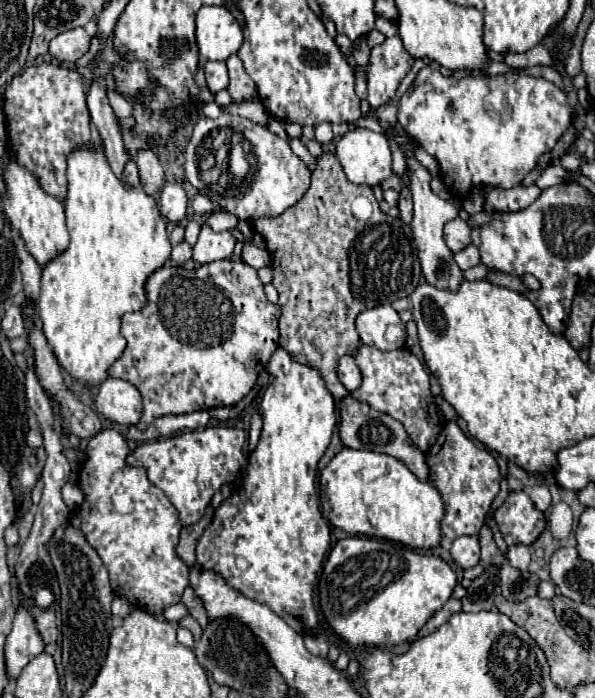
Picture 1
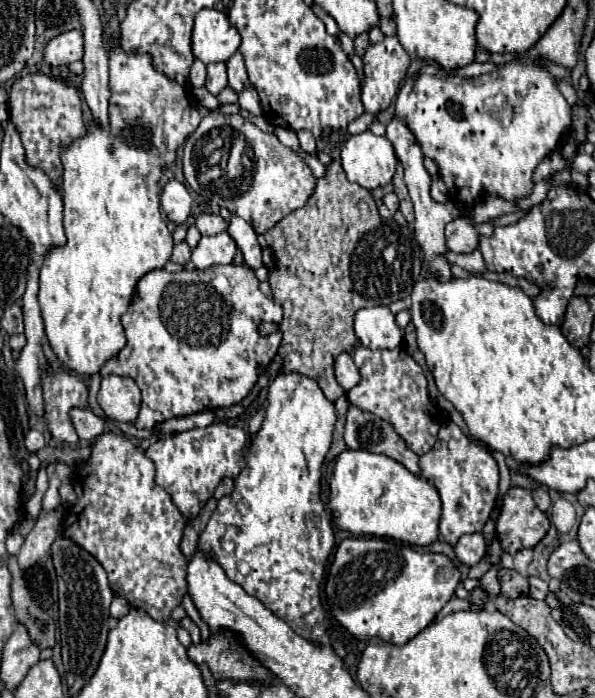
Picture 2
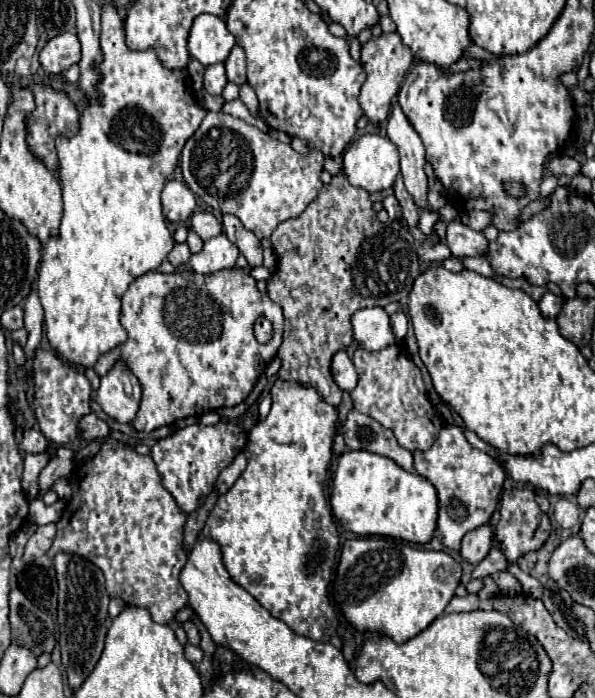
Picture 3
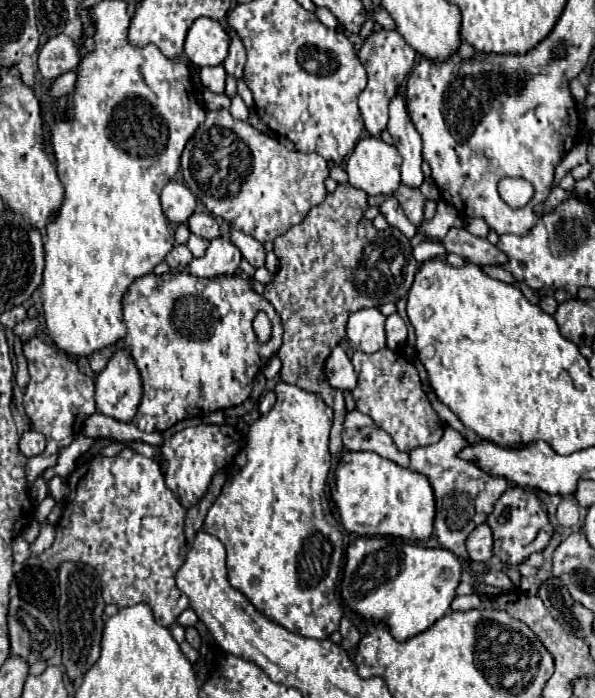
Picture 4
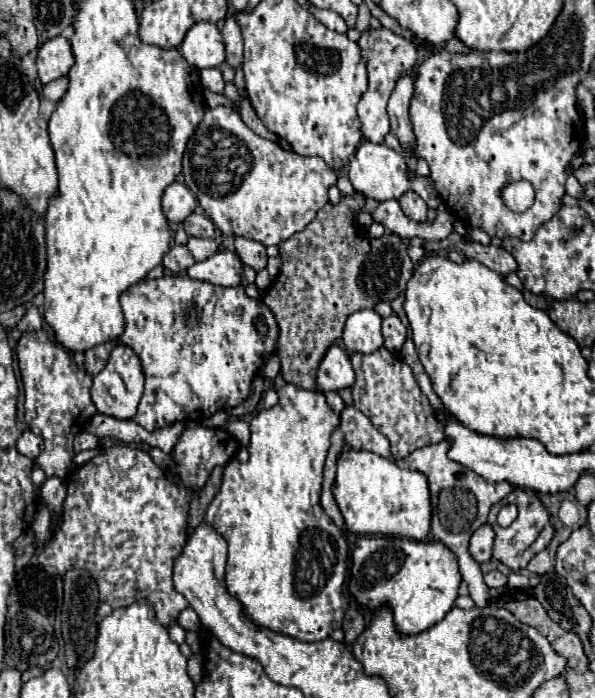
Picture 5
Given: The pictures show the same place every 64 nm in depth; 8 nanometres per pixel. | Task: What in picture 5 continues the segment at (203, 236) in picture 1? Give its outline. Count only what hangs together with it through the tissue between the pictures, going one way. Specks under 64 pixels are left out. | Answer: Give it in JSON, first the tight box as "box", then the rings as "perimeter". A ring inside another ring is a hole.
{"box":[186,248,242,286],"perimeter":[[[218,248],[218,252],[204,262],[194,262],[186,274],[194,280],[206,280],[220,286],[236,286],[242,280],[242,262],[236,252]]]}

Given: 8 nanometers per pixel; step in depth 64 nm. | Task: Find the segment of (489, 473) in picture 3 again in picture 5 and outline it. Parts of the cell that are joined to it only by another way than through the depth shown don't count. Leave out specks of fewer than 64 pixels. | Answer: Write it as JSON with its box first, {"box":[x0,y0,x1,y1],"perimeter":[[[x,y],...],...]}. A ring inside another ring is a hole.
{"box":[406,440,512,606],"perimeter":[[[448,440],[418,448],[406,458],[406,466],[410,470],[424,472],[424,476],[428,478],[430,494],[432,494],[432,540],[446,544],[456,554],[462,578],[468,584],[472,600],[476,602],[476,606],[488,606],[490,604],[488,586],[482,580],[478,562],[472,560],[472,556],[468,552],[468,540],[478,526],[486,524],[492,504],[496,504],[508,492],[512,492],[512,486],[508,482],[486,482],[474,470],[470,470],[458,462],[452,462],[448,458],[448,450],[450,450]]]}

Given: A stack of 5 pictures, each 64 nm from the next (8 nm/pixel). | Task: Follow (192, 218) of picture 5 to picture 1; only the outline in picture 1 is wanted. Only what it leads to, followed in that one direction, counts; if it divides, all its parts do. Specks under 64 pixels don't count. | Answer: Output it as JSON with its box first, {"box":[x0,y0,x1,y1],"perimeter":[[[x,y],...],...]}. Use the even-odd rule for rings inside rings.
{"box":[206,212,238,232],"perimeter":[[[212,212],[210,218],[206,220],[206,224],[216,232],[234,230],[236,224],[238,224],[238,218],[234,214],[230,214],[230,212]]]}

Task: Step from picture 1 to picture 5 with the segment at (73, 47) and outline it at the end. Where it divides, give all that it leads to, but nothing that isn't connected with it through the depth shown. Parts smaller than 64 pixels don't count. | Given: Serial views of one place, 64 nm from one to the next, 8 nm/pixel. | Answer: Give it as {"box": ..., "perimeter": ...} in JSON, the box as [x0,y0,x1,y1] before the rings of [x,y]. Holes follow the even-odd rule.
{"box":[38,36,74,84],"perimeter":[[[56,36],[40,46],[38,58],[38,78],[42,84],[48,84],[60,76],[66,76],[68,70],[74,66],[74,54],[72,46],[64,36]]]}

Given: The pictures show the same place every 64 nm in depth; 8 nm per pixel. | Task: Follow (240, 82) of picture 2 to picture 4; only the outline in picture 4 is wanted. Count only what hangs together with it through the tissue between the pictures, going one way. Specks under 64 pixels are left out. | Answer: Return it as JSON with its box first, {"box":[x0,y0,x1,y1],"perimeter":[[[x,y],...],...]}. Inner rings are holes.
{"box":[224,28,246,80],"perimeter":[[[228,28],[228,34],[232,38],[232,44],[230,44],[230,52],[228,52],[228,58],[224,60],[224,68],[228,72],[228,76],[232,76],[234,80],[240,80],[244,76],[244,64],[246,64],[246,50],[244,50],[244,44],[242,40],[236,36],[236,32],[232,32]]]}

